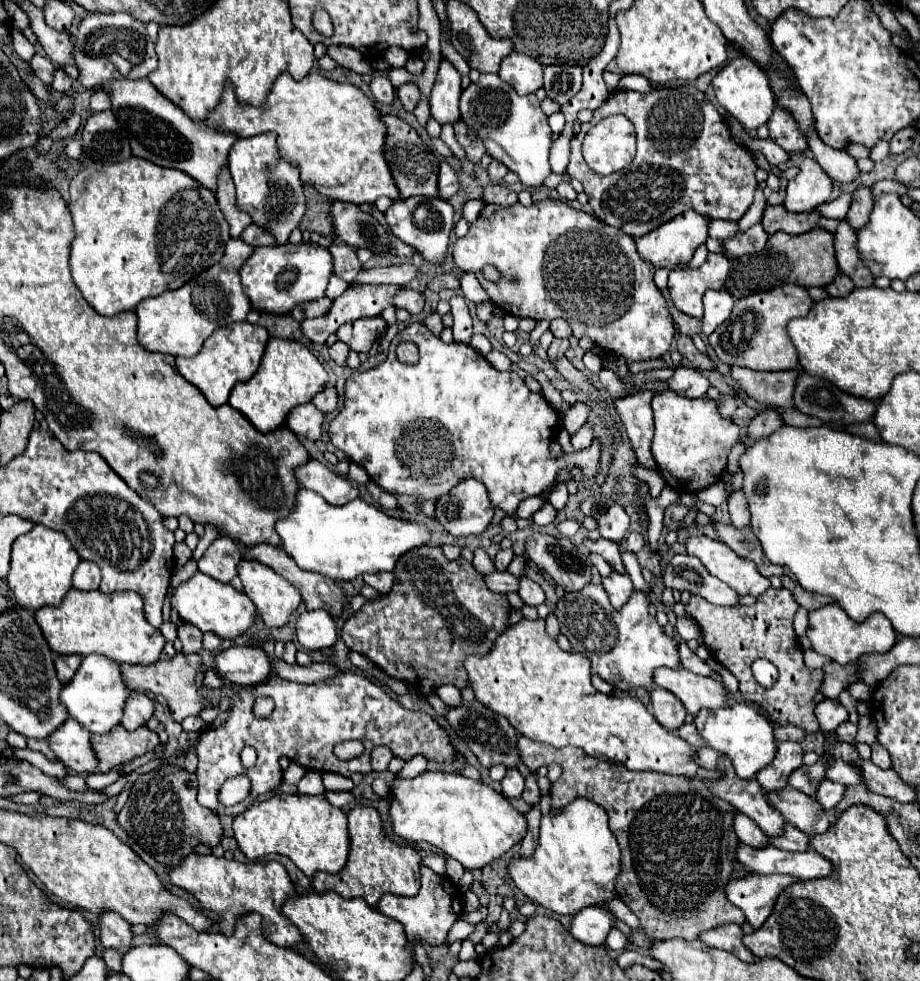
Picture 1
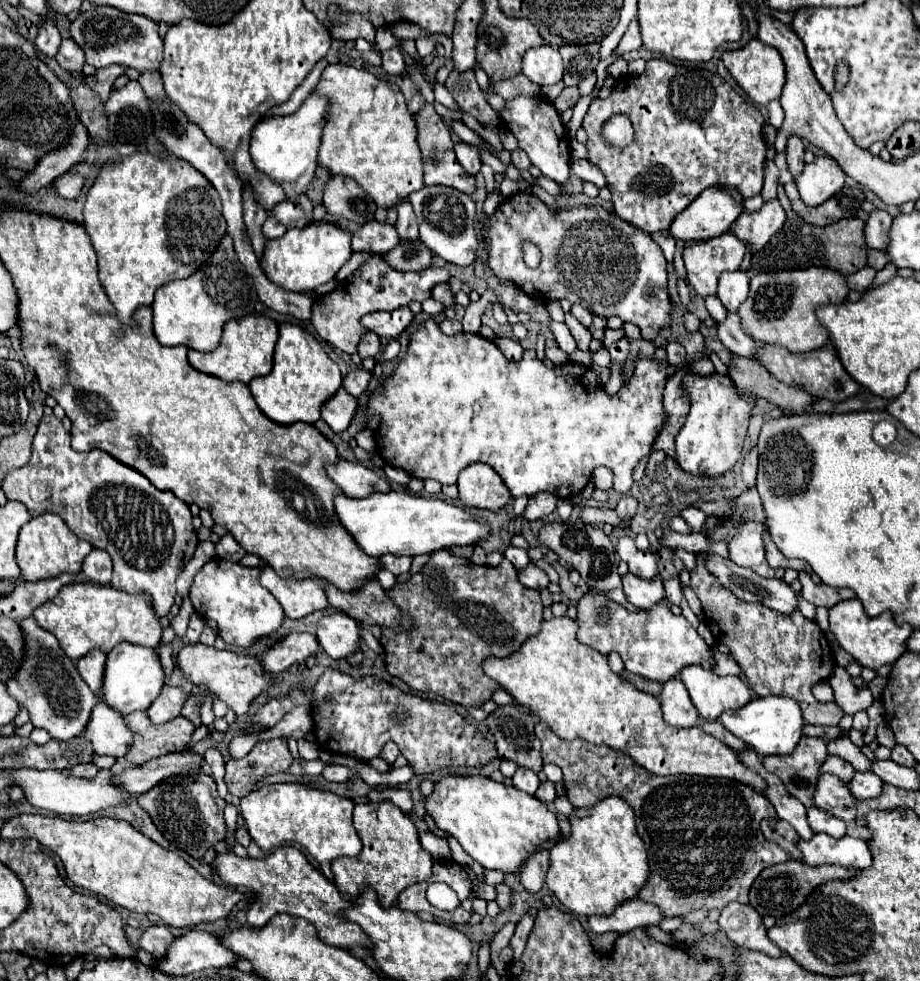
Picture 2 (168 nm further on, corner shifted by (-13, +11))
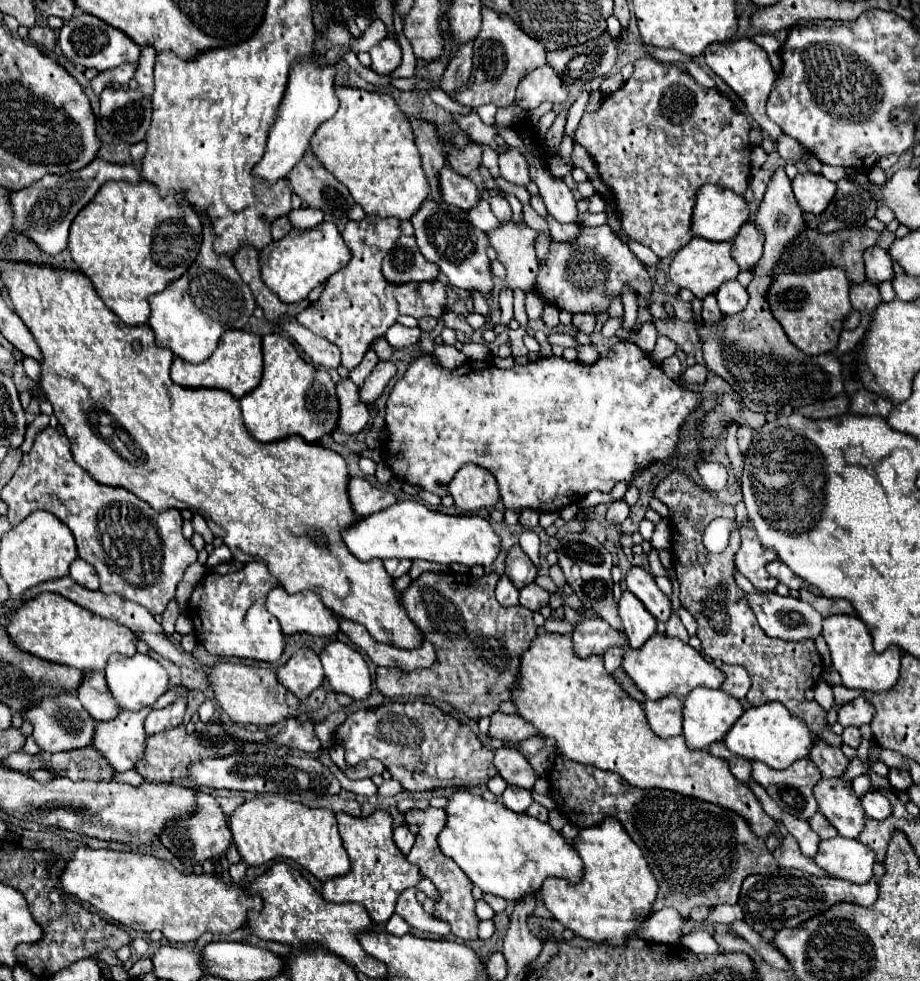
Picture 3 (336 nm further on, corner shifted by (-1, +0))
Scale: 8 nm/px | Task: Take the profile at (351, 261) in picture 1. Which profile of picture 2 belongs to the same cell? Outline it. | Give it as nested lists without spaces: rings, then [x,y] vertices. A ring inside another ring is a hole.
[[[369,221],[359,231],[353,233],[351,247],[353,251],[375,251],[375,253],[387,253],[397,245],[397,231],[393,225]]]

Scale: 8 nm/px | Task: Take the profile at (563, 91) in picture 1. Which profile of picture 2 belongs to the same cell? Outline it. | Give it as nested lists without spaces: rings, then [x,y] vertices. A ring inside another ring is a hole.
[[[587,43],[587,45],[561,45],[559,53],[565,63],[565,85],[577,85],[589,73],[595,71],[599,63],[599,47],[601,43]]]

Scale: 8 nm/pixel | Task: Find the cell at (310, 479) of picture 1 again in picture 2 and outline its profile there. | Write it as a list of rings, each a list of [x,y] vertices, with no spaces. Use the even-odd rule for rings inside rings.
[[[341,459],[337,465],[327,465],[327,473],[341,487],[345,495],[355,499],[363,499],[375,491],[379,493],[391,491],[387,479],[379,477],[373,469],[361,463],[351,463]]]

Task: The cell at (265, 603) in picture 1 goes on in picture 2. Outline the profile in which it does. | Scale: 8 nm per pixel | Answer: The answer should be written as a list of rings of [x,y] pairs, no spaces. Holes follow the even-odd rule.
[[[265,567],[261,573],[261,585],[281,603],[289,619],[301,619],[313,611],[329,607],[323,585],[315,579],[285,581],[271,567]]]

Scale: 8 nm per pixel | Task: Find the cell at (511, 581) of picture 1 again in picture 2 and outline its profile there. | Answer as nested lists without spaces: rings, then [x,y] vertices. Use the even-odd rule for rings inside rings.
[[[531,563],[525,571],[519,573],[519,581],[521,581],[525,587],[537,589],[537,591],[549,587],[549,577],[547,577],[547,573],[545,573],[543,569],[539,569],[537,565],[533,565],[533,563]]]

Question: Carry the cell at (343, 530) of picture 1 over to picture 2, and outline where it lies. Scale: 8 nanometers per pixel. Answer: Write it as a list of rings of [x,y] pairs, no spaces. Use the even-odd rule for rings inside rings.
[[[407,491],[373,493],[365,499],[339,495],[335,497],[335,509],[345,529],[371,557],[381,557],[385,553],[415,557],[435,553],[439,549],[477,545],[491,535],[491,527],[485,517],[471,515],[463,507],[447,503],[439,497],[423,497]]]

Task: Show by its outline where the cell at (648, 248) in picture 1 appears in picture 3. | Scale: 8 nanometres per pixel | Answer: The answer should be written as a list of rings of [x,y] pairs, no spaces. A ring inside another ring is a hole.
[[[703,186],[697,190],[693,208],[693,236],[711,242],[733,240],[741,224],[749,220],[749,206],[743,196],[719,186]]]

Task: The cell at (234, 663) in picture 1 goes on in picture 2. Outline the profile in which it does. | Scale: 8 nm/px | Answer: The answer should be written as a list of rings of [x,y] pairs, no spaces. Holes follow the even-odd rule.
[[[291,633],[283,641],[275,643],[267,653],[259,657],[265,671],[281,673],[295,663],[303,663],[307,657],[317,655],[321,649],[317,635],[311,633]]]

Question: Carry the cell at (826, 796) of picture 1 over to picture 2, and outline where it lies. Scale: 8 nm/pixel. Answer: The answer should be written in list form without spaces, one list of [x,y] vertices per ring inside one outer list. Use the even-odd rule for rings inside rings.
[[[857,771],[853,781],[849,783],[849,789],[857,799],[875,799],[883,793],[883,781],[875,777],[875,773]]]

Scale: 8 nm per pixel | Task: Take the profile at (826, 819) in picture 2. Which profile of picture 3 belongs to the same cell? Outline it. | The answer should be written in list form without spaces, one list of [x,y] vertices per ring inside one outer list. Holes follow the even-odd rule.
[[[817,812],[817,814],[809,820],[809,826],[811,826],[813,832],[817,832],[823,840],[825,840],[825,838],[835,838],[835,836],[837,836],[837,830],[829,824],[829,820],[827,820],[821,812]]]

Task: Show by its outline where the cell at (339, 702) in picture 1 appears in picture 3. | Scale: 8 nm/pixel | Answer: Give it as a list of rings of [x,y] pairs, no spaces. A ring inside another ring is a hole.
[[[387,702],[371,710],[357,710],[347,716],[347,720],[335,730],[333,744],[339,744],[345,748],[345,760],[349,766],[359,764],[361,760],[377,758],[385,764],[385,768],[391,772],[395,780],[401,782],[401,786],[407,792],[419,792],[419,790],[435,790],[435,788],[471,788],[487,784],[489,778],[497,774],[497,768],[493,766],[493,750],[483,746],[479,738],[471,732],[469,726],[461,726],[455,718],[445,716],[439,708],[425,702]]]

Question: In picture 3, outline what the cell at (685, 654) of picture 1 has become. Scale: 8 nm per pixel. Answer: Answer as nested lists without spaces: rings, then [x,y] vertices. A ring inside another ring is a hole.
[[[723,664],[721,666],[721,672],[725,674],[725,682],[721,684],[721,690],[725,690],[727,694],[735,696],[735,698],[745,698],[747,696],[747,690],[751,686],[751,680],[749,680],[749,674],[745,668],[741,666],[729,666],[729,664]]]

